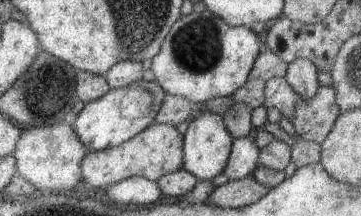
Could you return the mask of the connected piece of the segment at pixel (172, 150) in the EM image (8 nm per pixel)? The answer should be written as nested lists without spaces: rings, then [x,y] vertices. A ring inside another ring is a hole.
[[[152,123],[118,146],[97,151],[87,151],[81,160],[81,176],[92,188],[103,190],[128,177],[144,177],[157,181],[163,174],[183,166],[183,138],[168,123]]]

